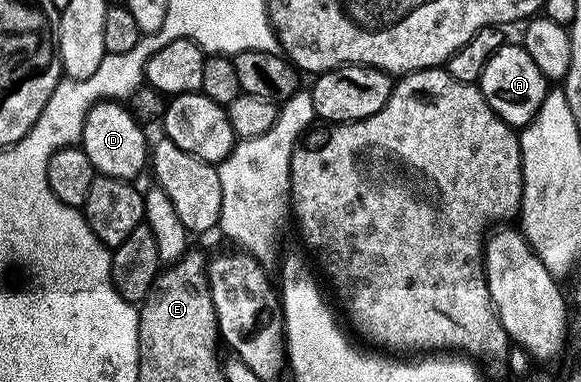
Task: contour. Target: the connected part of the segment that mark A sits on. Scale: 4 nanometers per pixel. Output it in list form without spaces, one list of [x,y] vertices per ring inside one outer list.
[[[520,44],[502,47],[494,60],[486,64],[486,72],[482,72],[478,85],[493,112],[513,128],[531,124],[550,93],[549,78],[544,75],[542,68],[538,68],[538,64],[534,64],[534,56],[530,56],[530,52],[526,52]]]

